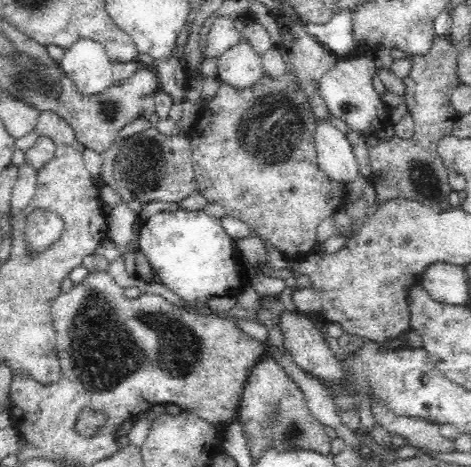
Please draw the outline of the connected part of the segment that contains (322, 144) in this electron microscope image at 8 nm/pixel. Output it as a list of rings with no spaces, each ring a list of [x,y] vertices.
[[[315,123],[315,145],[319,167],[327,179],[333,179],[333,183],[347,187],[361,177],[349,139],[343,137],[333,125]]]

